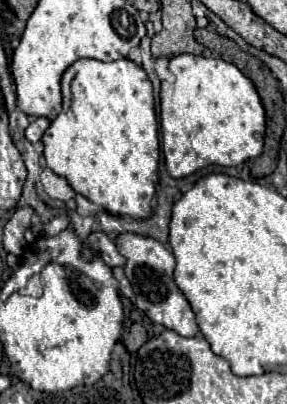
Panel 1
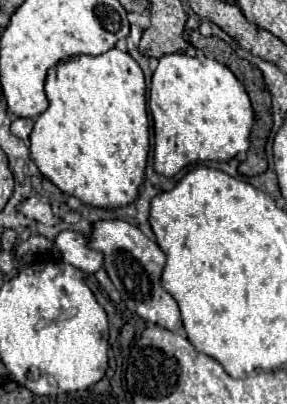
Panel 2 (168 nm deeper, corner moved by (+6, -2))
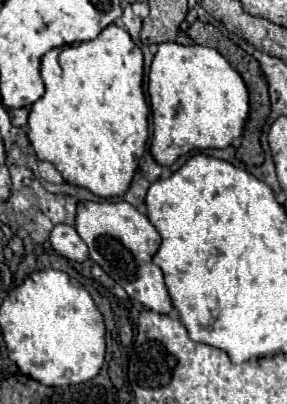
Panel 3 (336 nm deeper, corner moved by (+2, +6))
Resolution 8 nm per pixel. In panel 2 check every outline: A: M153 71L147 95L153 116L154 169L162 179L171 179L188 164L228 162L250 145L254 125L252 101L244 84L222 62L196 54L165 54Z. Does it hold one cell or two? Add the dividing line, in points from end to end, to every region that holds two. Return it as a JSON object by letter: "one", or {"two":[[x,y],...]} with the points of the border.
{"A":"one"}

